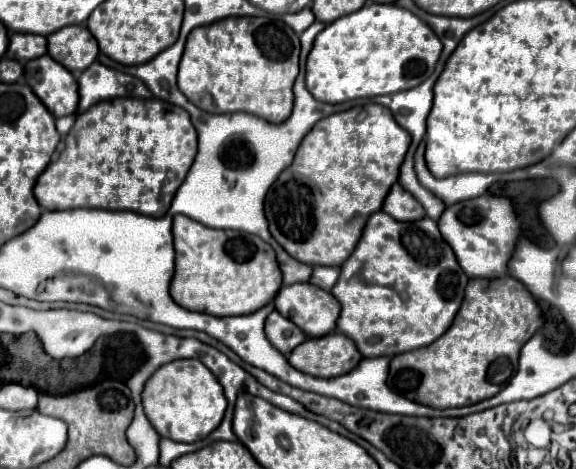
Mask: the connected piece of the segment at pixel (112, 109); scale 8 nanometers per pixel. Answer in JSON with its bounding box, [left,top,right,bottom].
[34,99,196,217]

